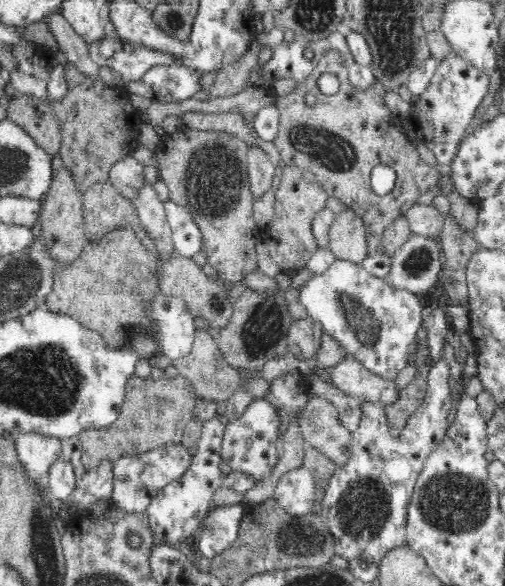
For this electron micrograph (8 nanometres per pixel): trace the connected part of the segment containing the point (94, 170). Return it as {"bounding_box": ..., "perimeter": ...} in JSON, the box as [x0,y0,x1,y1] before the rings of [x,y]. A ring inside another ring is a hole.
{"bounding_box":[49,63,143,193],"perimeter":[[[64,63],[64,78],[68,81],[68,93],[59,100],[49,102],[54,119],[62,132],[60,157],[63,167],[71,172],[76,189],[83,193],[94,183],[108,182],[112,165],[124,156],[128,156],[130,146],[139,136],[143,123],[143,112],[131,105],[126,93],[117,93],[117,85],[106,85],[102,79],[90,79],[78,71],[74,63]]]}

